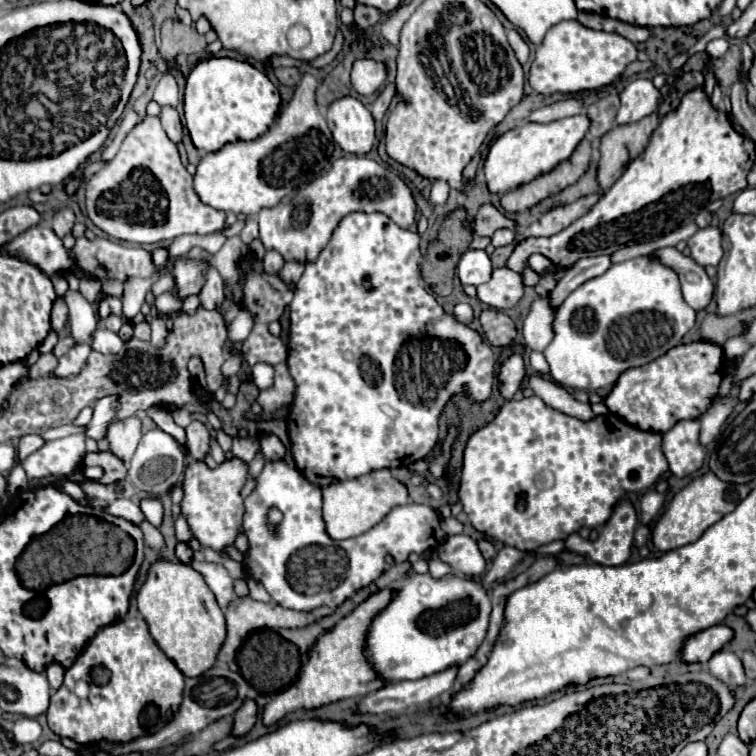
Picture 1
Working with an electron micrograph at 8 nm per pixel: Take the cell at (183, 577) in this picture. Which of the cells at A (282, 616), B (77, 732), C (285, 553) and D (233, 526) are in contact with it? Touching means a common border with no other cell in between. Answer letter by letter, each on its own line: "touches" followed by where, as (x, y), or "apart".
A: touches (225, 637)
B: touches (159, 646)
C: apart
D: apart

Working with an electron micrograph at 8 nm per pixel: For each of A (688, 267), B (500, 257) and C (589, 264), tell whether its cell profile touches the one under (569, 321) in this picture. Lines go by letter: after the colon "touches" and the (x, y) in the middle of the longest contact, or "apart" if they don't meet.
A: touches (679, 282)
B: apart
C: touches (581, 283)

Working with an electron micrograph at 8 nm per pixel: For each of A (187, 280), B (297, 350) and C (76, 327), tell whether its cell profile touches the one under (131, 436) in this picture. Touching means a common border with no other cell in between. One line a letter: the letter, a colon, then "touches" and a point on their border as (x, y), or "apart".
A: apart
B: apart
C: apart

